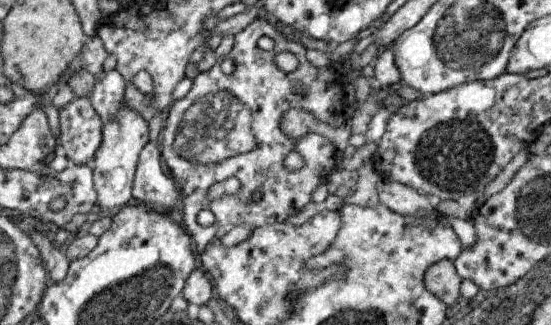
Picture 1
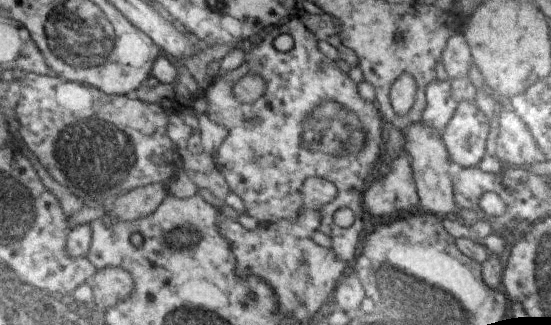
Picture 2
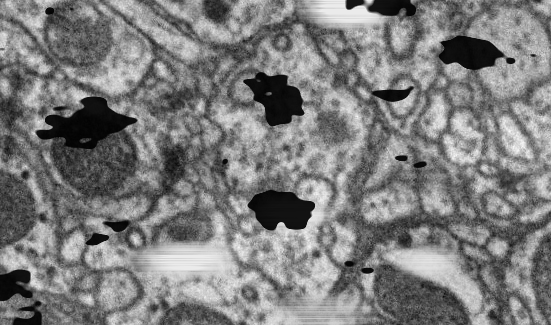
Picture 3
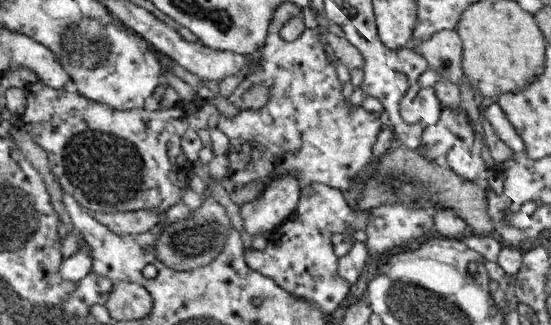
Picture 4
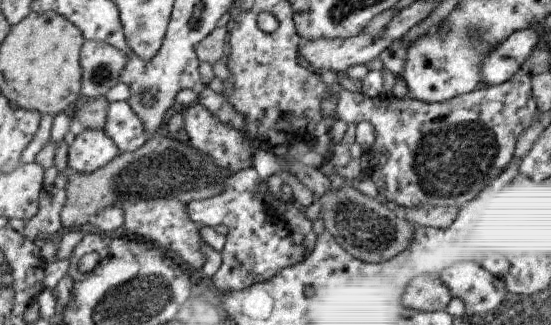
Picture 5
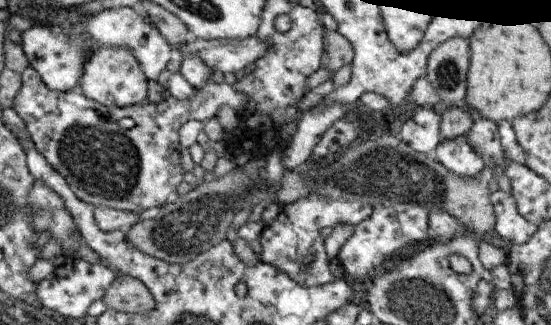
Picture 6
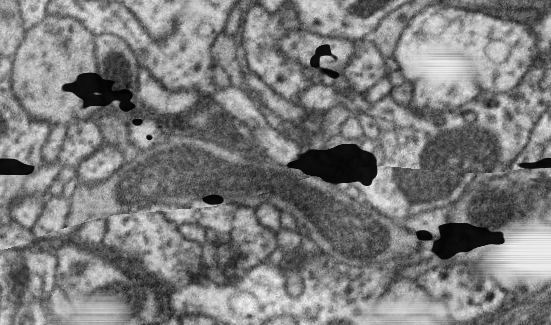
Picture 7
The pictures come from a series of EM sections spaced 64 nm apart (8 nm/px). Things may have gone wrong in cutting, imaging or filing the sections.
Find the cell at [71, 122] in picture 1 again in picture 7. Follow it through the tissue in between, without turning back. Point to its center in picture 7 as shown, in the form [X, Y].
[97, 169]

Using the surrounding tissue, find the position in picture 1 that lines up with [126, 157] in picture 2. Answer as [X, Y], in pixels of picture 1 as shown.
[424, 157]

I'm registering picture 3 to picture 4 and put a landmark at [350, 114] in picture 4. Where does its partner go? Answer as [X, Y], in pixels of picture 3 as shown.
[341, 104]

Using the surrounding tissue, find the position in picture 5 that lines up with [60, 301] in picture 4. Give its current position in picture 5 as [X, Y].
[499, 291]

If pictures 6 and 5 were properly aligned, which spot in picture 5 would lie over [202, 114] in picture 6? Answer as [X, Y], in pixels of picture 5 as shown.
[348, 114]

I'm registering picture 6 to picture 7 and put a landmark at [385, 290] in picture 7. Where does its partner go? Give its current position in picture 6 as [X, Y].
[151, 288]

